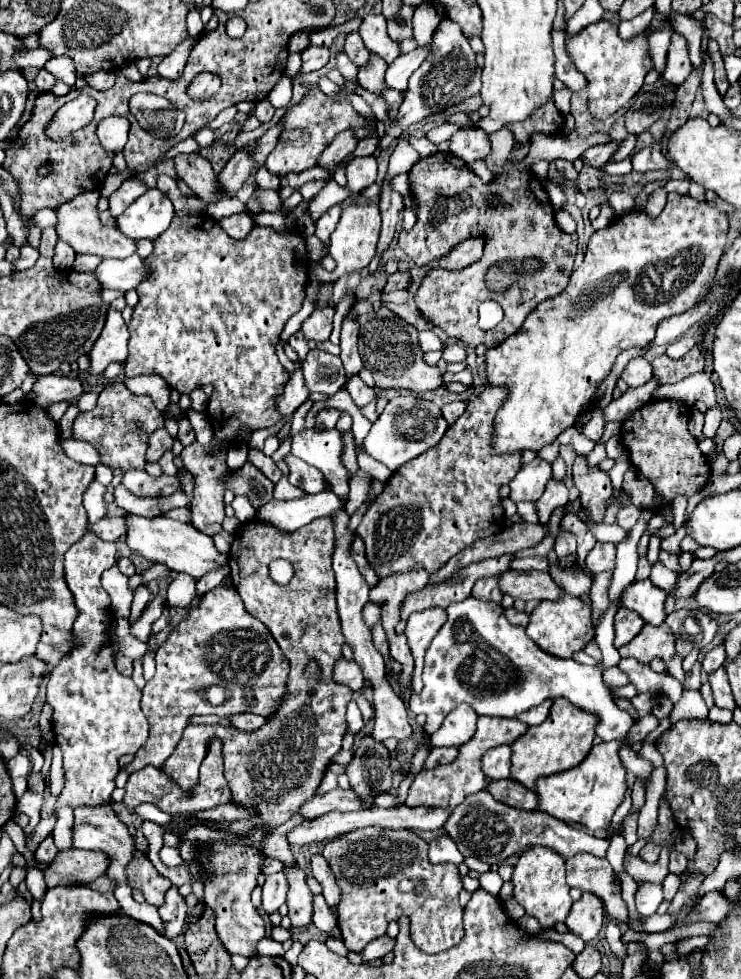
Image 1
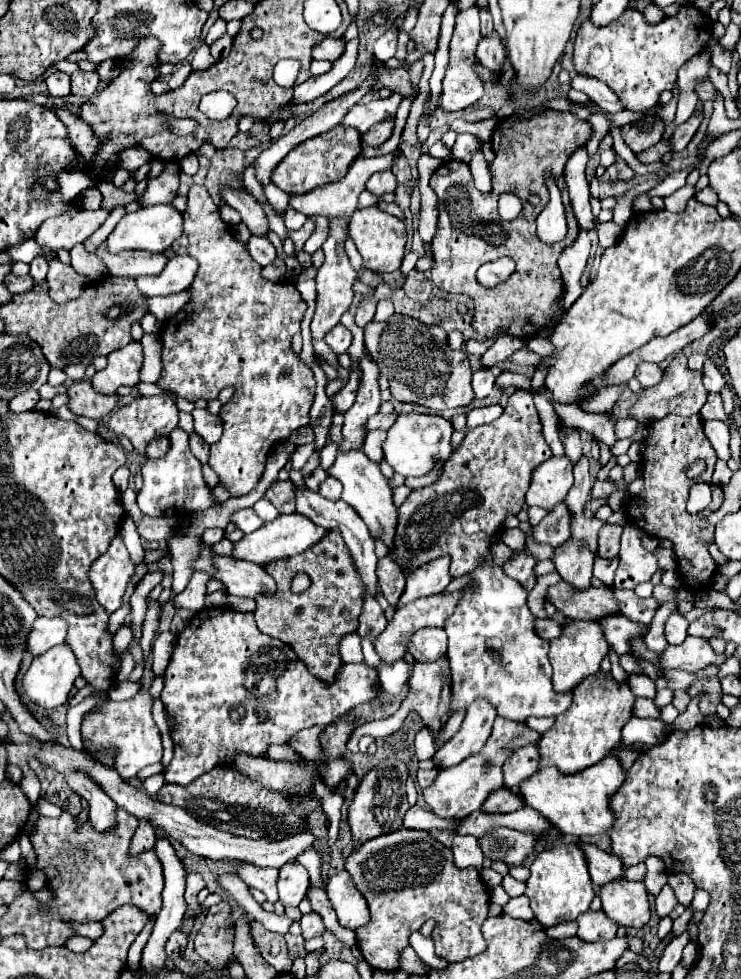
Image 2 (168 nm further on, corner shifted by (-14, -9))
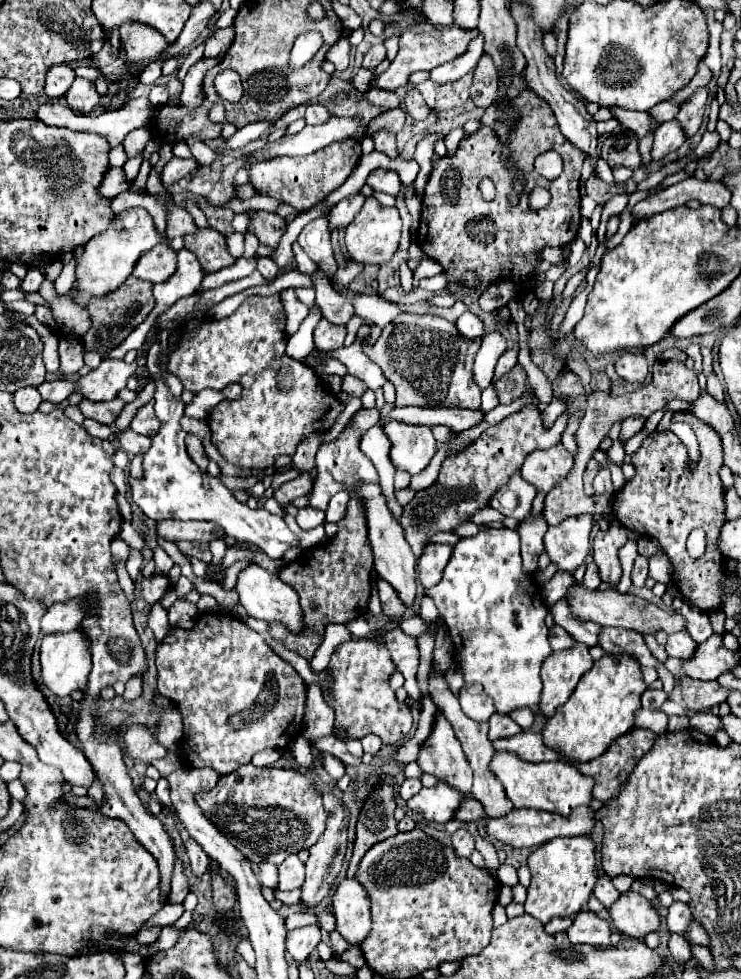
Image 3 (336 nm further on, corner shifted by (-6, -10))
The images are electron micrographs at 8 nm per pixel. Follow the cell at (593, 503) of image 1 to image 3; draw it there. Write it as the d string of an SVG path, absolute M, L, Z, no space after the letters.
M611 523L607 531L598 531L594 537L594 563L600 569L600 577L606 583L618 583L622 569L618 559L618 549L626 543L626 528L619 523Z

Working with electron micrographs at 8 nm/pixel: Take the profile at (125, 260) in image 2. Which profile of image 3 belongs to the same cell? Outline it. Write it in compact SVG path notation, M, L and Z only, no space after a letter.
M160 243L158 247L146 251L146 255L138 259L138 265L134 265L134 277L150 283L162 283L174 271L176 271L176 251L166 243Z

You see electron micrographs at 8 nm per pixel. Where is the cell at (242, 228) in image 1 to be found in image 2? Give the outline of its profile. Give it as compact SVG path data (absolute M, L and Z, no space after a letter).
M252 236L248 242L246 242L246 248L250 252L250 256L260 264L260 266L268 266L276 260L276 248L270 244L268 238L258 238L258 236Z

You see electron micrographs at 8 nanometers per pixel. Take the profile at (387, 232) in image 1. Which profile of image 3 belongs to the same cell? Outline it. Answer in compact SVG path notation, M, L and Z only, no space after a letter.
M386 131L376 133L376 135L374 135L374 145L376 145L376 151L386 153L390 159L396 159L396 157L398 157L396 141L394 141L394 135L392 135L392 133L386 133Z

